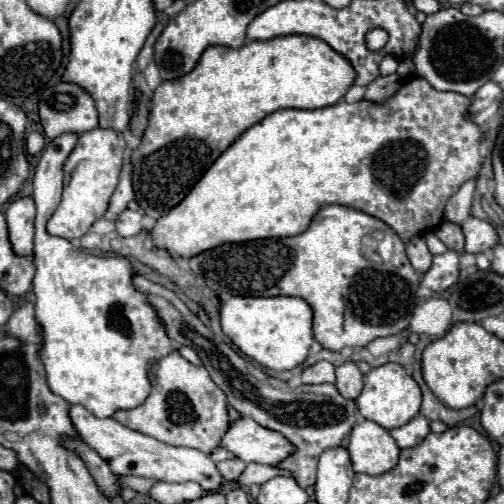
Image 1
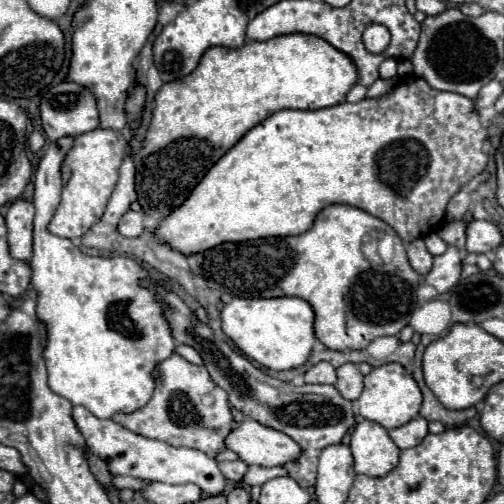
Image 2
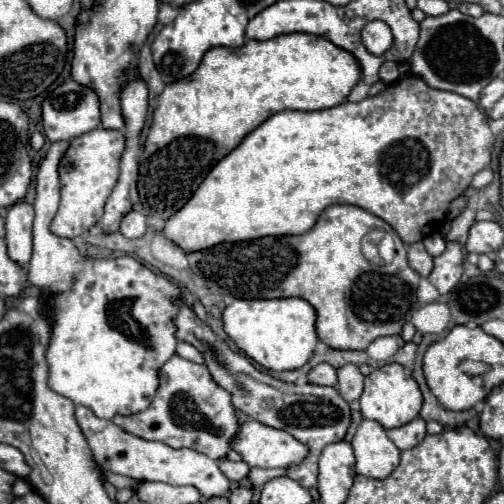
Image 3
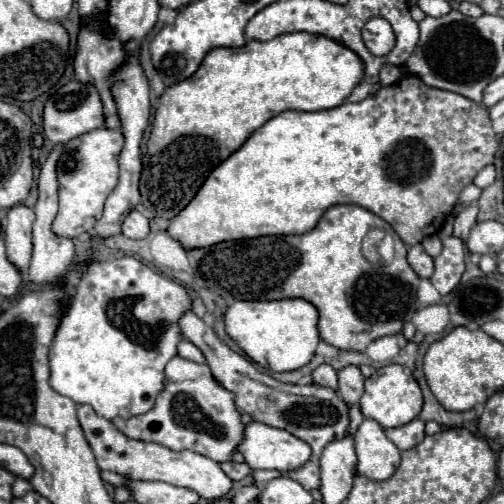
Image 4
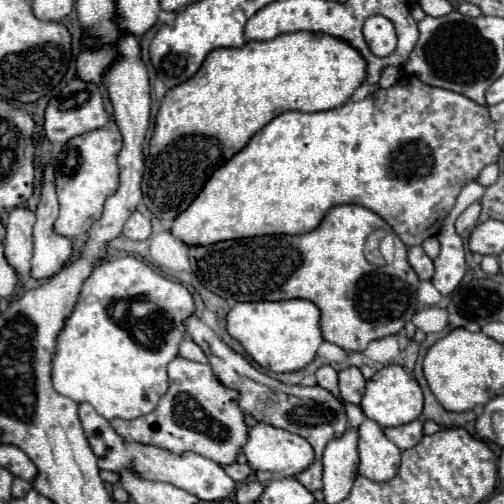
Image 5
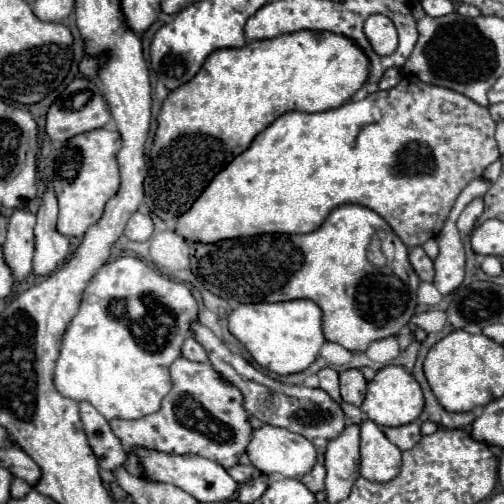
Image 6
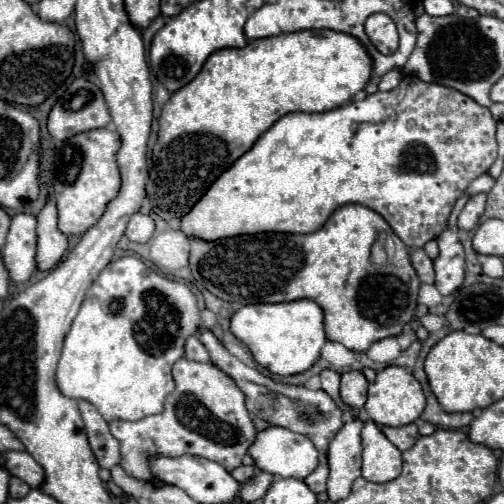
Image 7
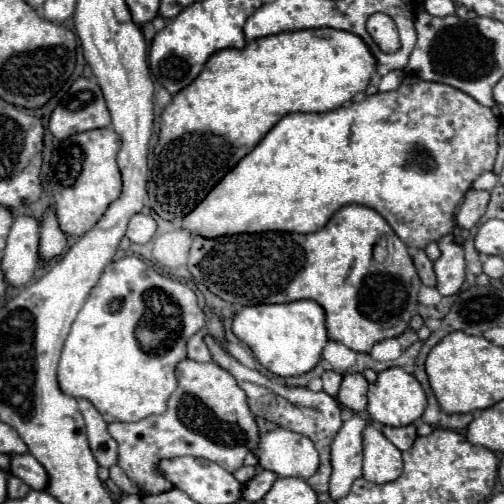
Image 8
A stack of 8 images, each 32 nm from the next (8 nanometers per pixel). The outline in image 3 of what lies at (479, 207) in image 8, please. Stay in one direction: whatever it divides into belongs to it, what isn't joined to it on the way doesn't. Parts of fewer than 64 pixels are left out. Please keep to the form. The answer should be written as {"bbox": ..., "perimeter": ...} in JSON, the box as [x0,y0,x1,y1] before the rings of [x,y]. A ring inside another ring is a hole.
{"bbox":[446,206,476,244],"perimeter":[[[466,206],[466,208],[460,212],[460,216],[454,218],[452,228],[450,228],[450,232],[446,234],[446,238],[448,238],[448,240],[458,240],[460,244],[466,244],[468,230],[470,230],[470,226],[474,224],[474,218],[476,218],[476,210],[474,210],[472,206]]]}

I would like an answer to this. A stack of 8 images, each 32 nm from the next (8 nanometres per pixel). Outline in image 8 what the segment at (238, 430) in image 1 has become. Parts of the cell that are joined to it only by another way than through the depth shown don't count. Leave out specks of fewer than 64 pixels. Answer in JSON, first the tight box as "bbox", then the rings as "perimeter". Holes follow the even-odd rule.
{"bbox":[254,428,318,480],"perimeter":[[[276,428],[260,436],[260,444],[254,450],[264,470],[272,470],[278,476],[296,476],[308,480],[318,470],[318,452],[310,438]]]}

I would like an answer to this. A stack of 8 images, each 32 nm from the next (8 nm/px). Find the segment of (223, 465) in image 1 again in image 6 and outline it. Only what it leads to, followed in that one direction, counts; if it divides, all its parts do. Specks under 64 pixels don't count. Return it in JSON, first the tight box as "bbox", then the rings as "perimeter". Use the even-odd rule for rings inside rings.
{"bbox":[228,464,254,484],"perimeter":[[[238,464],[238,466],[230,468],[228,474],[230,474],[238,484],[242,484],[242,482],[246,482],[246,480],[254,474],[254,466],[242,466],[242,464]]]}

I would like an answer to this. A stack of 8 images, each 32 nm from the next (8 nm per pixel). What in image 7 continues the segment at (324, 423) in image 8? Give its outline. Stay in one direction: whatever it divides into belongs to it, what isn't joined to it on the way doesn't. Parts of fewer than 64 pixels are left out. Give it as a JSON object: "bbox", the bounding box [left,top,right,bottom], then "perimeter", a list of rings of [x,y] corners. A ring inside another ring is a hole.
{"bbox":[200,328,344,494],"perimeter":[[[200,328],[200,340],[202,340],[202,344],[208,348],[212,362],[214,362],[220,370],[224,370],[224,372],[238,384],[238,388],[246,394],[246,406],[248,406],[248,410],[250,410],[254,416],[258,416],[258,418],[262,418],[262,420],[274,424],[274,426],[282,426],[282,428],[288,428],[288,430],[292,430],[292,432],[304,434],[304,436],[308,436],[308,438],[316,444],[316,450],[320,452],[320,462],[318,462],[318,468],[316,468],[308,478],[304,478],[304,482],[308,484],[308,488],[310,488],[312,492],[316,492],[316,494],[318,494],[318,492],[324,492],[324,490],[326,490],[326,480],[328,480],[328,458],[326,458],[326,456],[328,456],[328,444],[330,444],[330,440],[338,434],[338,430],[340,430],[342,424],[344,424],[344,420],[342,420],[342,410],[338,408],[338,404],[332,400],[332,406],[320,412],[318,406],[312,406],[312,404],[300,402],[300,400],[292,400],[292,398],[284,396],[284,394],[280,392],[280,388],[274,390],[274,386],[270,384],[270,382],[272,382],[270,378],[266,380],[264,374],[260,374],[258,370],[254,370],[254,368],[242,364],[236,356],[232,356],[232,354],[222,346],[222,342],[220,342],[210,330]]]}

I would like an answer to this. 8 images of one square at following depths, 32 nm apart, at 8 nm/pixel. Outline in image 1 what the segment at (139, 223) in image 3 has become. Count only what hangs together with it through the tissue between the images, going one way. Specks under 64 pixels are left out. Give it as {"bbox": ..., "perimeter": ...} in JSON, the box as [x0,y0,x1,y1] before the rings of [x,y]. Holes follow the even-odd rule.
{"bbox":[116,210,142,236],"perimeter":[[[124,210],[116,222],[120,236],[136,236],[142,232],[142,214],[136,210]]]}

